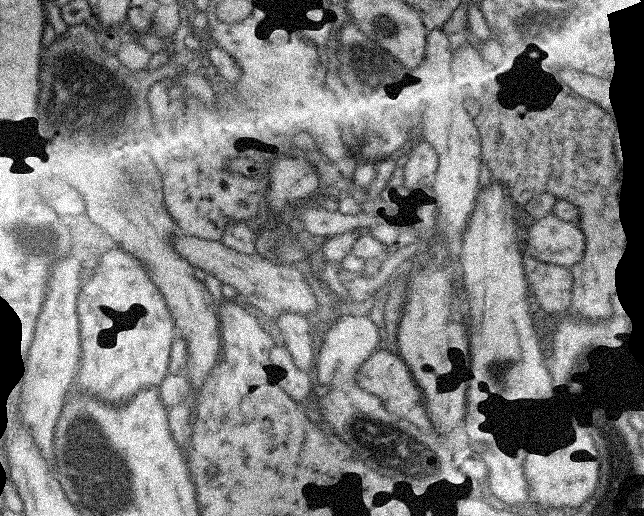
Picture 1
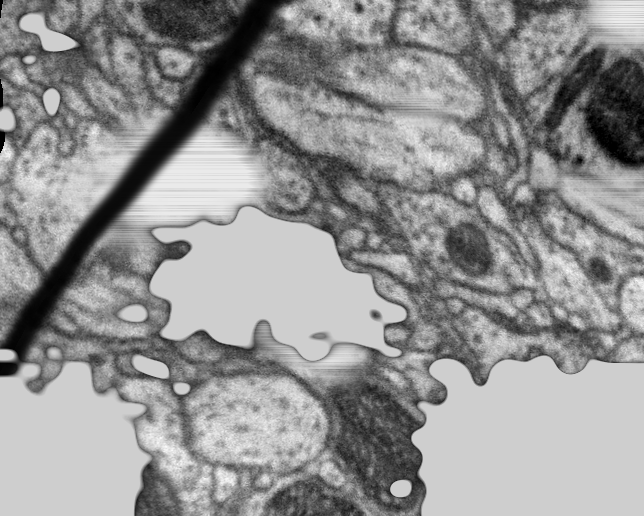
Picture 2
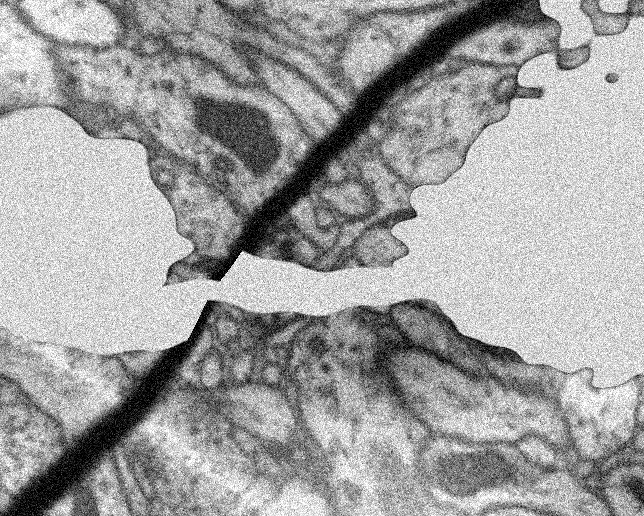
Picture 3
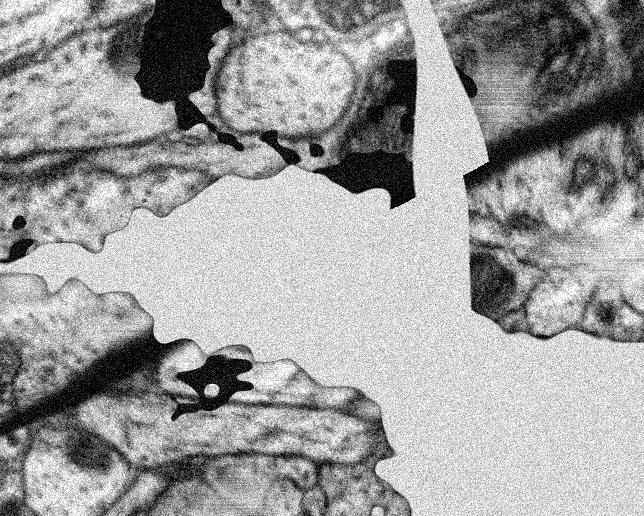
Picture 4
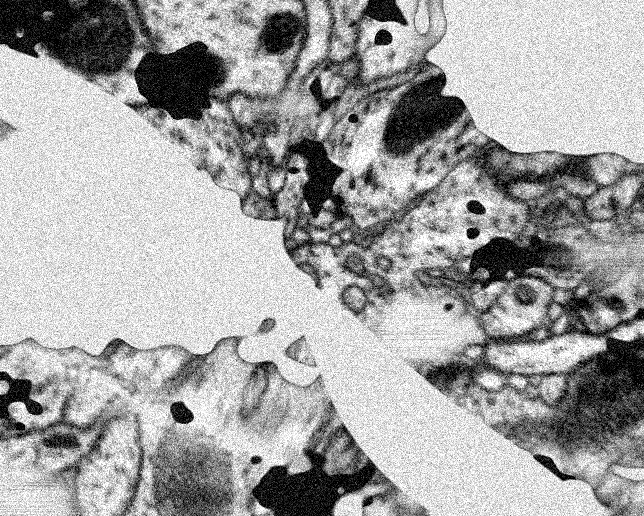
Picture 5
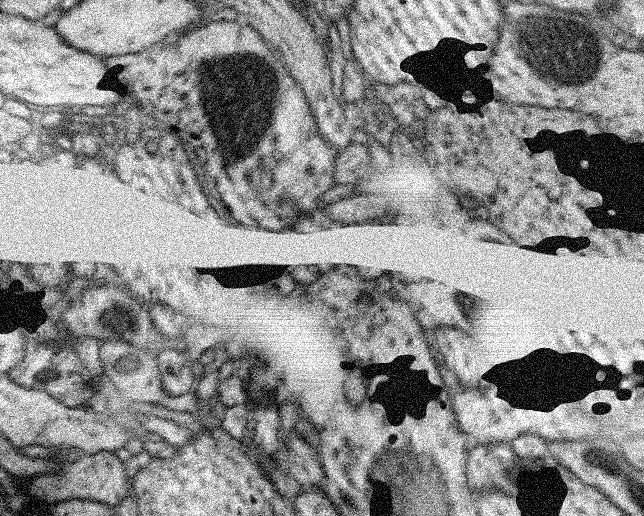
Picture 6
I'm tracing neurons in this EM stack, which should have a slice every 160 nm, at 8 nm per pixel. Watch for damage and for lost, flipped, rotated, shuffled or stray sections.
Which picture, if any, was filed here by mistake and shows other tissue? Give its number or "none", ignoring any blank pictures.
none

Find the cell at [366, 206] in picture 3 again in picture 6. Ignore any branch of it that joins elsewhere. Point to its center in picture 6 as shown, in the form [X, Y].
[348, 212]

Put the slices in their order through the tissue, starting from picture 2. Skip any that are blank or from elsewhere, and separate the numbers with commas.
2, 4, 1, 3, 6, 5

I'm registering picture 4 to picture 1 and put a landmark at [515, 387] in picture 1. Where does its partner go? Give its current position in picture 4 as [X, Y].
[146, 436]

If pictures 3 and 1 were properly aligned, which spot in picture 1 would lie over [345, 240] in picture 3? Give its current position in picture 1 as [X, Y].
[333, 307]

